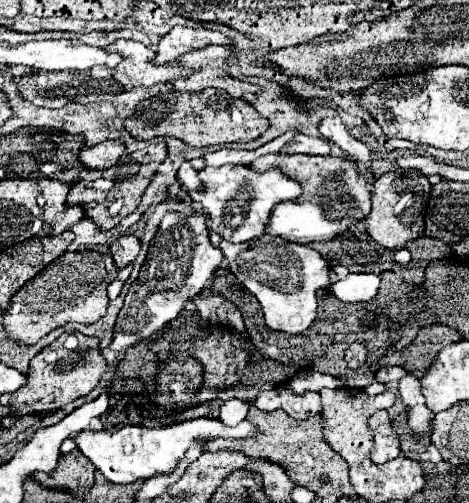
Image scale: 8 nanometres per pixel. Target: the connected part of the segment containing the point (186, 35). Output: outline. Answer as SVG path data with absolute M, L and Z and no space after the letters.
M173 27L157 45L157 65L169 65L177 61L181 55L203 49L207 45L231 45L231 39L221 31L209 29L189 29L189 27Z

